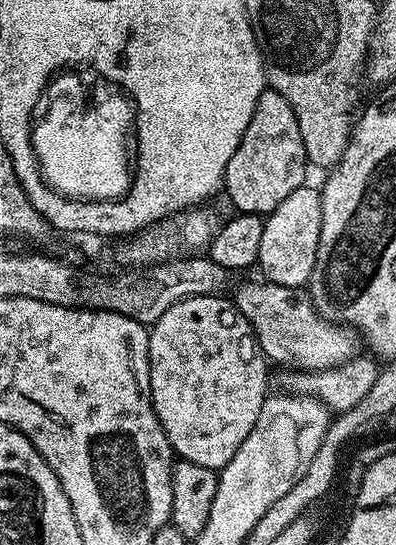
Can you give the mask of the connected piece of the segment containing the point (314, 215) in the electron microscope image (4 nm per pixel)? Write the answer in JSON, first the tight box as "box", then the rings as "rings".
{"box":[258,185,322,288],"rings":[[[305,185],[294,189],[278,209],[264,219],[262,243],[258,248],[258,270],[269,283],[303,288],[312,276],[319,237],[322,233],[322,197],[314,186]]]}

